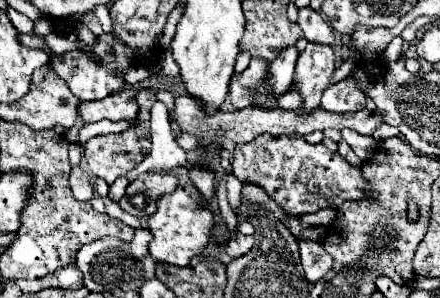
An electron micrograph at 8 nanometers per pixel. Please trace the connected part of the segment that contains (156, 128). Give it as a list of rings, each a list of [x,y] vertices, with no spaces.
[[[157,102],[151,110],[151,142],[153,142],[153,148],[149,156],[129,172],[131,182],[135,176],[149,172],[151,168],[157,168],[157,166],[159,166],[159,172],[175,172],[179,166],[187,164],[187,154],[177,144],[169,126],[169,112],[161,102]]]

